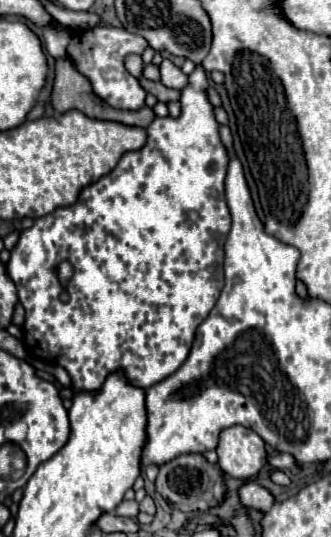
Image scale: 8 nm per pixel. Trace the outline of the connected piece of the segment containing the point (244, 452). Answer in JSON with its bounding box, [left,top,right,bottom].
[218,427,266,479]

